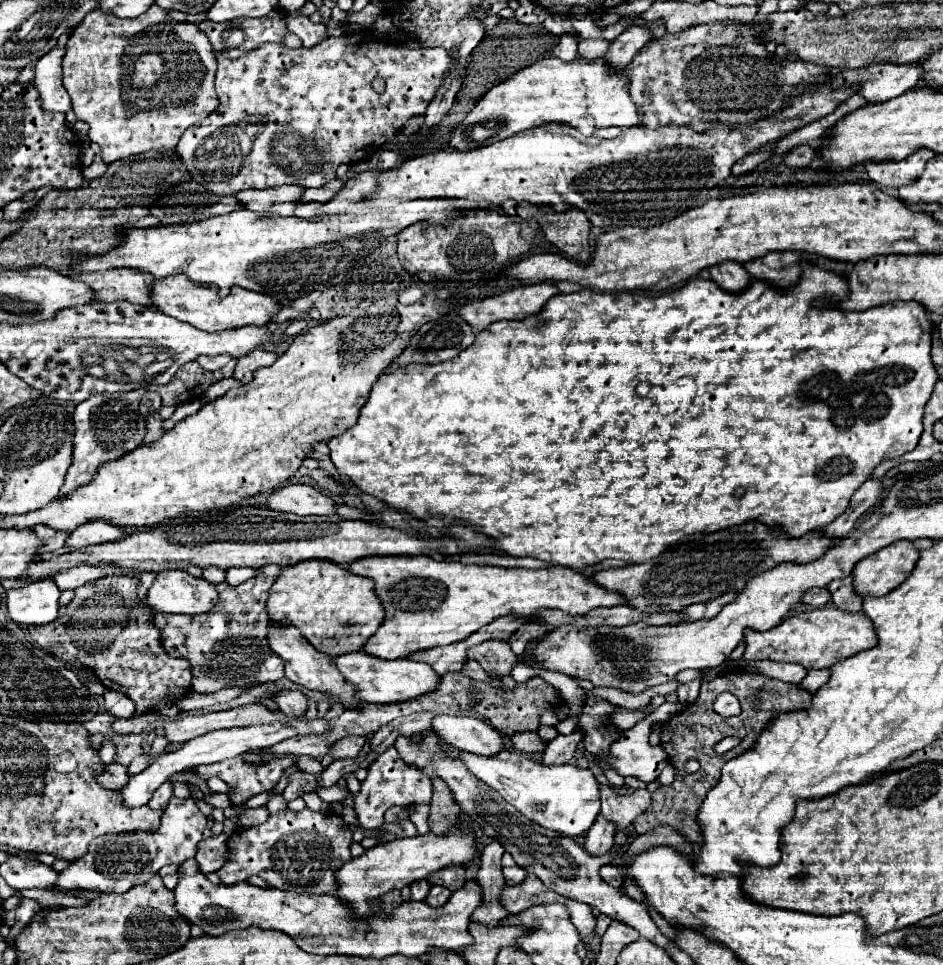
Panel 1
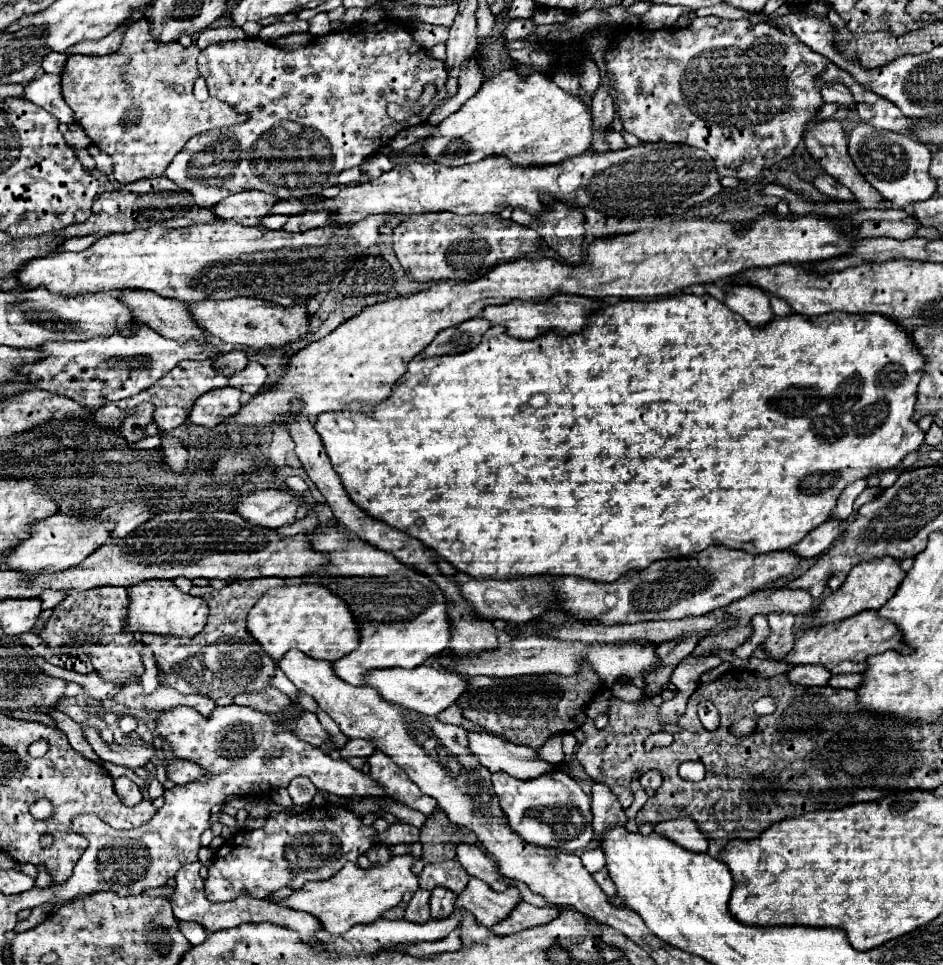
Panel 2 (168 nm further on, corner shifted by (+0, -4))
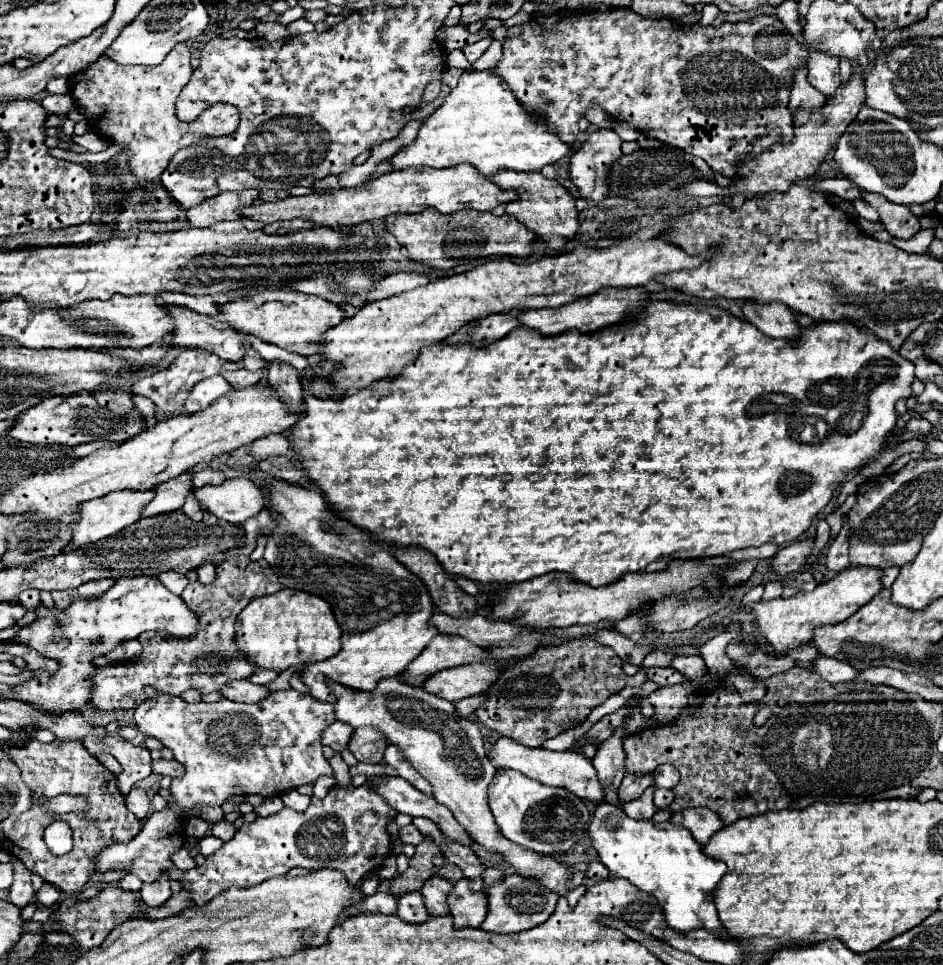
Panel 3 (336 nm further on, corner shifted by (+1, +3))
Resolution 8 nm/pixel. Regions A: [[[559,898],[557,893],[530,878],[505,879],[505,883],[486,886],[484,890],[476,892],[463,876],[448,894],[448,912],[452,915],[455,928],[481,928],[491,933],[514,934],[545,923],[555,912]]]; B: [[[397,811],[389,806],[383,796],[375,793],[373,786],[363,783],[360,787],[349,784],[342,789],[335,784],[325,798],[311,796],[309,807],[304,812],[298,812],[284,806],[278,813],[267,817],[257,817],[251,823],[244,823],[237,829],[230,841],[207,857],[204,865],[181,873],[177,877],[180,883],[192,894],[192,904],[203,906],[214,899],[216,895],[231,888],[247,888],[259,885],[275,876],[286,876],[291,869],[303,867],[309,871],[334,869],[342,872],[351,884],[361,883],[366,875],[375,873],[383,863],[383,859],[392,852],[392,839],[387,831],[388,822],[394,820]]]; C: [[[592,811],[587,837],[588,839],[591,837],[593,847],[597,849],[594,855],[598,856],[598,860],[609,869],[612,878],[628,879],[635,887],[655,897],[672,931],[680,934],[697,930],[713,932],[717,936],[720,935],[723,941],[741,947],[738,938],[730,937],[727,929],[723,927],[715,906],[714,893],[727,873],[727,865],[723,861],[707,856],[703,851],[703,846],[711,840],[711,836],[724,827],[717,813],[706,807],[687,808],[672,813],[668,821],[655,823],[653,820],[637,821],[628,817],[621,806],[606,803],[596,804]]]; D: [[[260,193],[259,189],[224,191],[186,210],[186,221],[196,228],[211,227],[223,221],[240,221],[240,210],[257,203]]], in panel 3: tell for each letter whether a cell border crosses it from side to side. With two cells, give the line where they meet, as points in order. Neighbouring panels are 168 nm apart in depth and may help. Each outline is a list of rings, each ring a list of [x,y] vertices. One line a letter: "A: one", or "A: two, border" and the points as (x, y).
A: two, border (484, 890), (487, 899), (487, 912), (479, 925), (480, 927)
B: one
C: two, border (668, 821), (683, 826), (702, 846)
D: one

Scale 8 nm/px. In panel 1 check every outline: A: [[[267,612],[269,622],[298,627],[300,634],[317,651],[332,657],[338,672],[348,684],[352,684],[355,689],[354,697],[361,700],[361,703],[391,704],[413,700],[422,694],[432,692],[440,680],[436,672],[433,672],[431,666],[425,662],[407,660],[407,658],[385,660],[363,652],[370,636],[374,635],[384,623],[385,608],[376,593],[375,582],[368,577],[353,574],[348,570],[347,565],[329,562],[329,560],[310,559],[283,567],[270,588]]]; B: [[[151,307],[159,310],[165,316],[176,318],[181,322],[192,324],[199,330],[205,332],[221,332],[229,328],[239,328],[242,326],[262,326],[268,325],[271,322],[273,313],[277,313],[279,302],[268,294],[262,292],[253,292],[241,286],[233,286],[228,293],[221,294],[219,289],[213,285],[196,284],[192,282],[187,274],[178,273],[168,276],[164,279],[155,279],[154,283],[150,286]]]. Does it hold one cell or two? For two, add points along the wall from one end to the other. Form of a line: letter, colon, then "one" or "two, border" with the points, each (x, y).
A: two, border (362, 649), (347, 654), (332, 657)
B: one

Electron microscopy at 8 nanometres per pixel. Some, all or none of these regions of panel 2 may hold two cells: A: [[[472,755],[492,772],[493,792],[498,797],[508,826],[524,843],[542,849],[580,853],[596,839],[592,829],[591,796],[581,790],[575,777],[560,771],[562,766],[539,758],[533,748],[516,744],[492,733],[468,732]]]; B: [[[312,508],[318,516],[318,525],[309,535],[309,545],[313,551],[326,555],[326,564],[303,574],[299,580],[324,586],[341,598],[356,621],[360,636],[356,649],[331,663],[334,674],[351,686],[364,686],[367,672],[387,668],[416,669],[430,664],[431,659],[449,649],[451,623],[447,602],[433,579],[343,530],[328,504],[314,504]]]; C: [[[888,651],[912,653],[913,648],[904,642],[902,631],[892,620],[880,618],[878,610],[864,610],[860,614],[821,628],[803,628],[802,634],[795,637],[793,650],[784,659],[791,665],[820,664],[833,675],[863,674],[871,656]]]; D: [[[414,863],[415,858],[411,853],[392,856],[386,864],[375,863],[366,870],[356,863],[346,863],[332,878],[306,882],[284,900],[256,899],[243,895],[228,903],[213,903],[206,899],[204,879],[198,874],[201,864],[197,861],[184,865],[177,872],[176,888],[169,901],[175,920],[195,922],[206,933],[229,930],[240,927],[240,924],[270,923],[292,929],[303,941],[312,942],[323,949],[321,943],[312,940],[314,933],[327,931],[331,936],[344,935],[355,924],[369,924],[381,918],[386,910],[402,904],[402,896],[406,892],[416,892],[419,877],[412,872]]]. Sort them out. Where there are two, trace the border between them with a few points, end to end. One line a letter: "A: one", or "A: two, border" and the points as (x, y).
A: two, border (559, 771), (555, 770), (538, 778), (525, 780), (518, 779), (504, 771), (493, 773)
B: one
C: one
D: two, border (269, 900), (280, 906), (306, 911), (319, 923), (323, 930)

